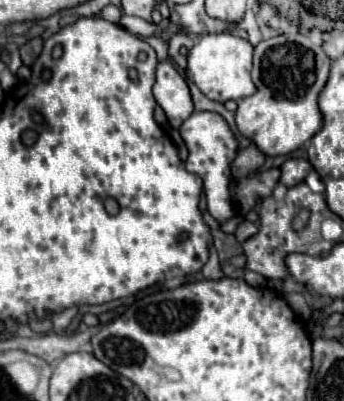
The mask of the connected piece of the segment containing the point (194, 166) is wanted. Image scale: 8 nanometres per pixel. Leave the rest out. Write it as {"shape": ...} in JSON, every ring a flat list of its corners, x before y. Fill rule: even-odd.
{"shape":[[194,112,182,126,180,126,180,134,188,146,188,160,186,160,186,170,198,174,204,180,204,194,206,194,206,204,208,204,208,212,218,220,232,220,234,216,234,208,232,208,232,200,230,200,230,162,236,156,236,148,238,142,234,140,226,120,220,114,214,112]]}

